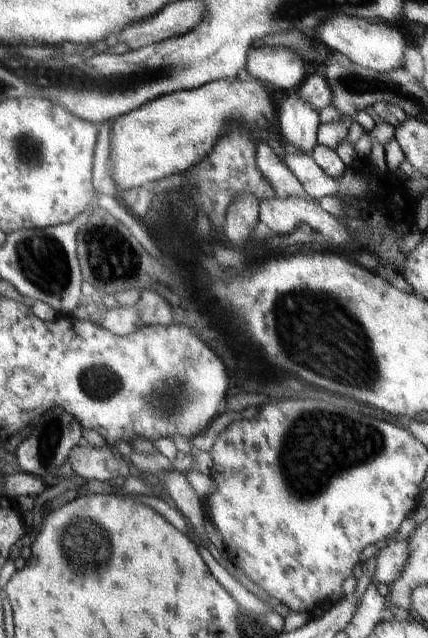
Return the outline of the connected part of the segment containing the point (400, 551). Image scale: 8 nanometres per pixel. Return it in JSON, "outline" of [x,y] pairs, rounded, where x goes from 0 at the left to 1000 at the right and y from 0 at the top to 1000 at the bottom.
{"outline":[[[909,846],[909,856],[893,861],[879,875],[879,909],[883,914],[911,917],[949,893],[953,884],[956,846]]]}

